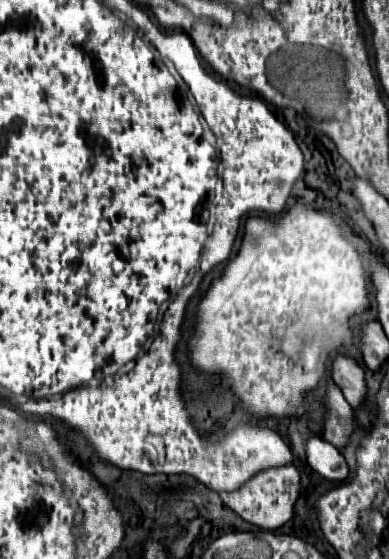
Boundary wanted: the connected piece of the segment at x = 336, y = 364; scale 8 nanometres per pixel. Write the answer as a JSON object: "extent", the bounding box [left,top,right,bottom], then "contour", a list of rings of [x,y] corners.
{"extent":[332,354,366,408],"contour":[[[336,354],[332,360],[332,380],[340,386],[348,404],[358,408],[366,394],[364,370],[360,368],[360,364],[346,354]]]}

